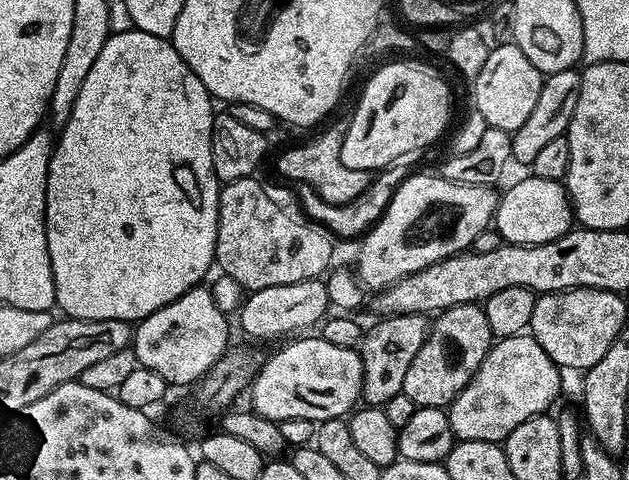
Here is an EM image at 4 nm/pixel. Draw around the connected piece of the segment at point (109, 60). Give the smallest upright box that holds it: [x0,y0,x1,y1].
[44,29,222,320]

